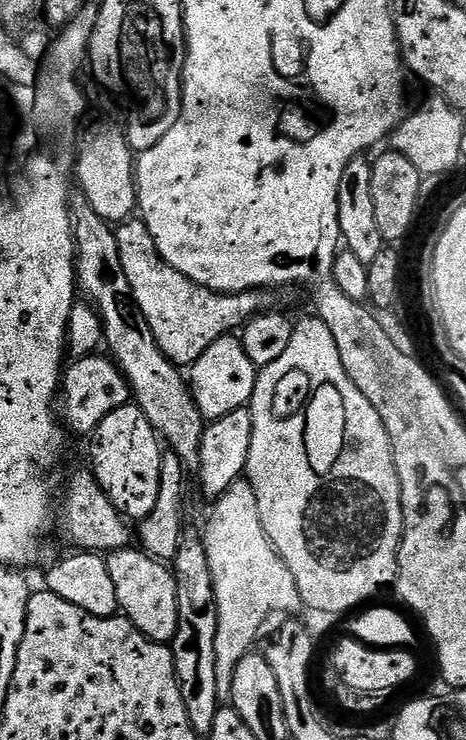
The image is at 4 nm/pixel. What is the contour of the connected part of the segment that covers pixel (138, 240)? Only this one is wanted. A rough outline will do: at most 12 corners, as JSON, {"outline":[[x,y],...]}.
{"outline":[[139,218],[115,229],[122,270],[171,364],[190,366],[269,307],[215,292],[156,253]]}

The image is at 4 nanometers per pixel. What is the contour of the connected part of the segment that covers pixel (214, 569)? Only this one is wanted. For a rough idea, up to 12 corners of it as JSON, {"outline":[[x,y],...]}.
{"outline":[[247,479],[202,537],[219,705],[271,616],[302,605]]}

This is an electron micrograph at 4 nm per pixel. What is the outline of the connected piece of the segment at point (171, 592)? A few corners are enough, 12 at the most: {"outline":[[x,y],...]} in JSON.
{"outline":[[129,546],[107,557],[120,612],[147,640],[178,630],[173,573]]}

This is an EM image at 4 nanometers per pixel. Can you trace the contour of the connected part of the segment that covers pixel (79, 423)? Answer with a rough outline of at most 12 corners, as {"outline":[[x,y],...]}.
{"outline":[[97,354],[63,369],[58,412],[71,435],[129,403],[115,360]]}

